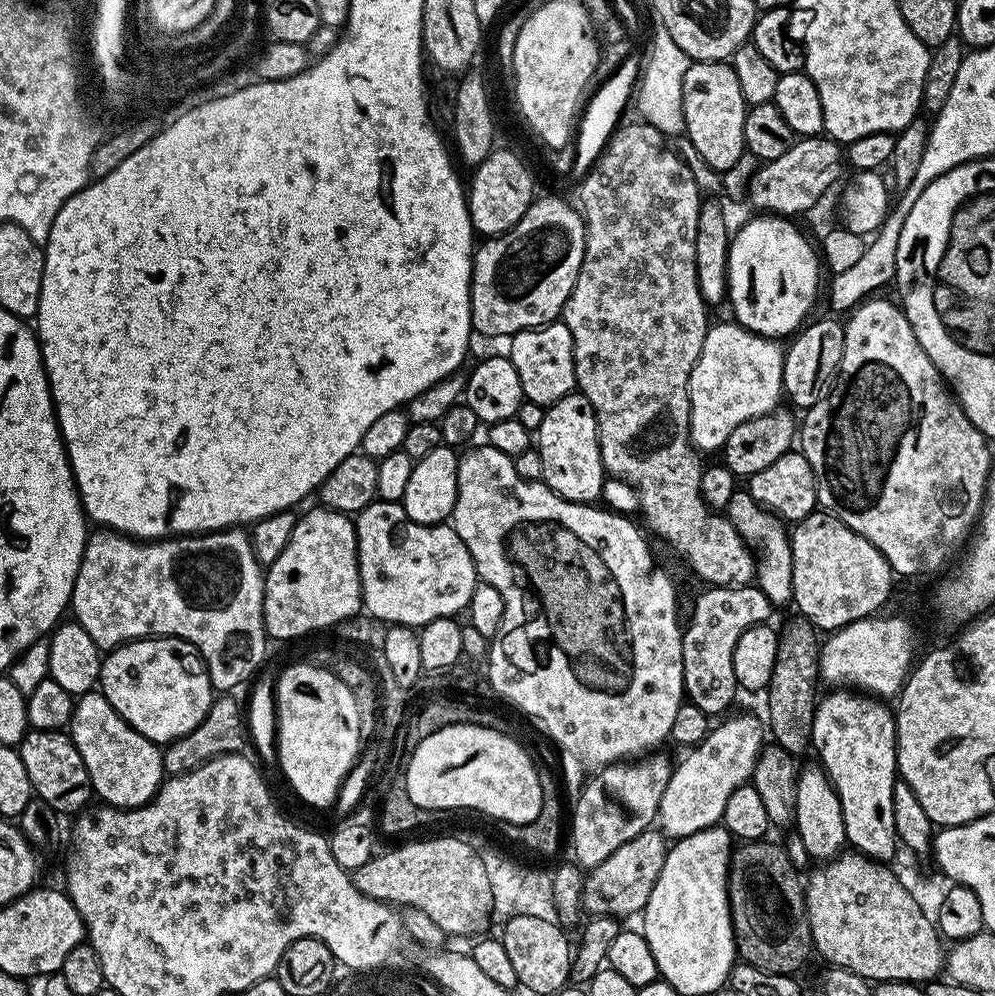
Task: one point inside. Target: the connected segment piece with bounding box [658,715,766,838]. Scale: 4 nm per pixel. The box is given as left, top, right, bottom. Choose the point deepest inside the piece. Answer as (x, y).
(695, 799)

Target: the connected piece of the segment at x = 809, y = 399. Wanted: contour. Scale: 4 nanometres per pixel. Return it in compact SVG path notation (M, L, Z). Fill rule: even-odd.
M814 320L805 323L795 333L791 341L793 344L787 345L784 354L783 395L787 399L789 396L800 410L812 408L820 401L826 389L833 383L844 353L844 324L836 320Z

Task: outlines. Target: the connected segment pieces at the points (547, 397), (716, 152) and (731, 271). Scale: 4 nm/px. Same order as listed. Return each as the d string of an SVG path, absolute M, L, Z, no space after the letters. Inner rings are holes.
M563 322L545 324L543 328L527 328L511 337L510 359L527 399L545 406L556 404L576 388L576 363L572 335Z
M701 60L689 63L686 78L682 82L682 110L684 111L684 132L694 144L698 153L718 173L724 173L746 154L744 147L744 113L746 105L742 98L742 89L734 74L731 63L718 60Z
M760 214L760 215L757 215L757 217L758 217L757 220L746 221L745 224L741 226L740 229L737 230L737 228L736 228L734 235L731 237L731 244L729 246L729 252L728 252L728 288L727 288L726 300L727 300L728 304L732 303L732 312L734 315L736 315L736 316L733 316L735 323L740 324L742 327L749 328L749 330L751 330L751 332L756 332L757 334L759 334L759 336L767 336L769 338L781 338L780 336L788 336L789 335L788 337L791 337L793 335L793 333L795 333L797 331L797 329L799 329L801 327L801 325L803 325L805 323L805 321L807 321L809 319L808 311L811 310L812 303L814 303L816 300L816 291L818 291L820 288L820 268L822 270L822 264L821 264L821 261L818 259L818 256L817 256L818 261L816 261L816 256L814 253L812 253L811 242L808 241L807 238L804 237L803 234L800 233L799 230L796 229L794 225L792 225L795 223L793 223L793 221L791 219L785 218L783 216L773 216L771 214Z

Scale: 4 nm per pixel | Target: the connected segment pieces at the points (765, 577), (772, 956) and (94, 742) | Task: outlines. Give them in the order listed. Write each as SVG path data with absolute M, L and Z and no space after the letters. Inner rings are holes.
M738 488L731 495L730 502L724 509L728 520L738 530L739 534L755 551L758 551L757 587L770 598L774 606L788 604L793 590L793 558L791 539L783 521L775 513L761 508L749 493ZM760 550L760 552L759 552Z
M768 838L749 840L733 851L728 870L728 906L739 959L763 972L791 976L799 973L798 970L807 962L808 955L811 957L814 952L808 911L804 905L806 884L802 879L802 872L791 864L787 847L783 843L771 844L770 841Z
M93 690L85 696L75 697L72 705L72 722L70 735L74 746L78 746L78 754L82 754L82 762L86 762L86 770L90 774L92 791L101 796L105 805L114 808L140 808L156 797L156 791L166 779L164 770L164 753L152 740L146 739L138 730L134 730L116 713L114 706L106 699L103 692Z

